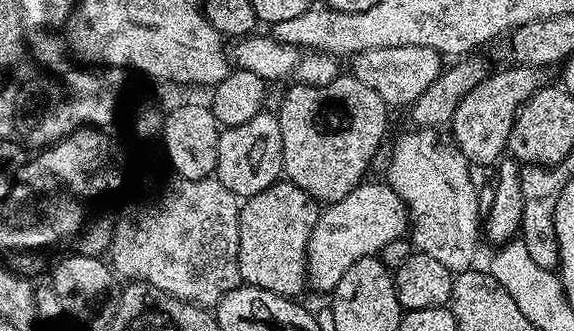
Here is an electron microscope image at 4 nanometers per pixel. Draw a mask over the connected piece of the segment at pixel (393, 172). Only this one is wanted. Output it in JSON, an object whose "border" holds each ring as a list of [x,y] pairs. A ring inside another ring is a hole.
{"border":[[[409,129],[395,143],[385,177],[388,185],[407,205],[411,222],[411,241],[414,248],[444,264],[452,274],[463,273],[475,264],[481,241],[481,214],[478,207],[478,186],[471,175],[467,157],[452,142],[438,139],[431,129]]]}

